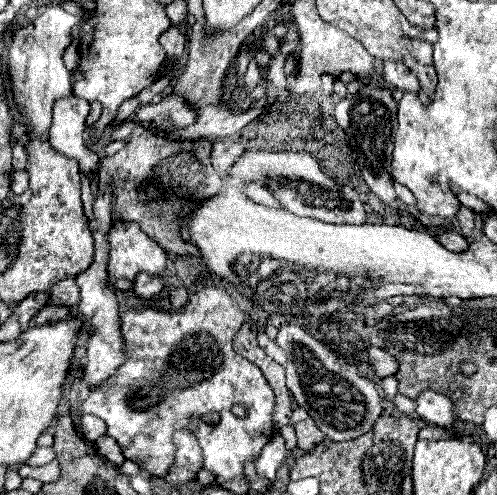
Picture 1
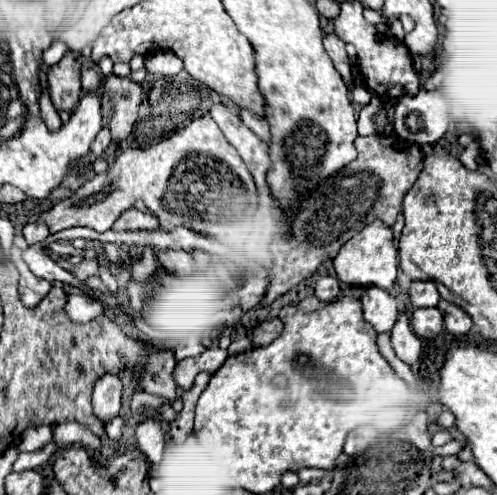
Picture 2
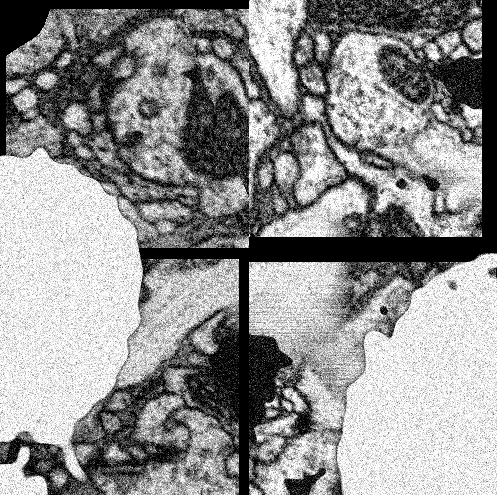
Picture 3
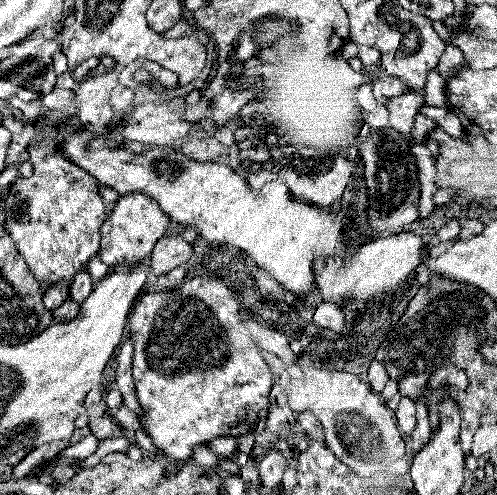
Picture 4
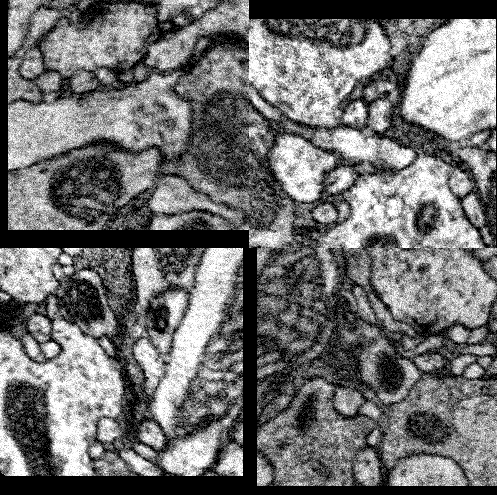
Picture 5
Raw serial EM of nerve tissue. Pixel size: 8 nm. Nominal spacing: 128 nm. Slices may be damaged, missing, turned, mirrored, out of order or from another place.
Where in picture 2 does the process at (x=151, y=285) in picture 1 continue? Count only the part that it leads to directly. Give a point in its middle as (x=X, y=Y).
(x=380, y=311)

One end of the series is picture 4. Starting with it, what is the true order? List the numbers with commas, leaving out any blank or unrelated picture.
4, 3, 1, 5, 2

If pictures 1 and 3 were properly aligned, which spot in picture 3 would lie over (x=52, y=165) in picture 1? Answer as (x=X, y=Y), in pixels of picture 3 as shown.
(x=431, y=154)

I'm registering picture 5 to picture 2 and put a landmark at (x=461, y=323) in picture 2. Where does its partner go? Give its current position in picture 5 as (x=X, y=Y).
(x=390, y=84)

